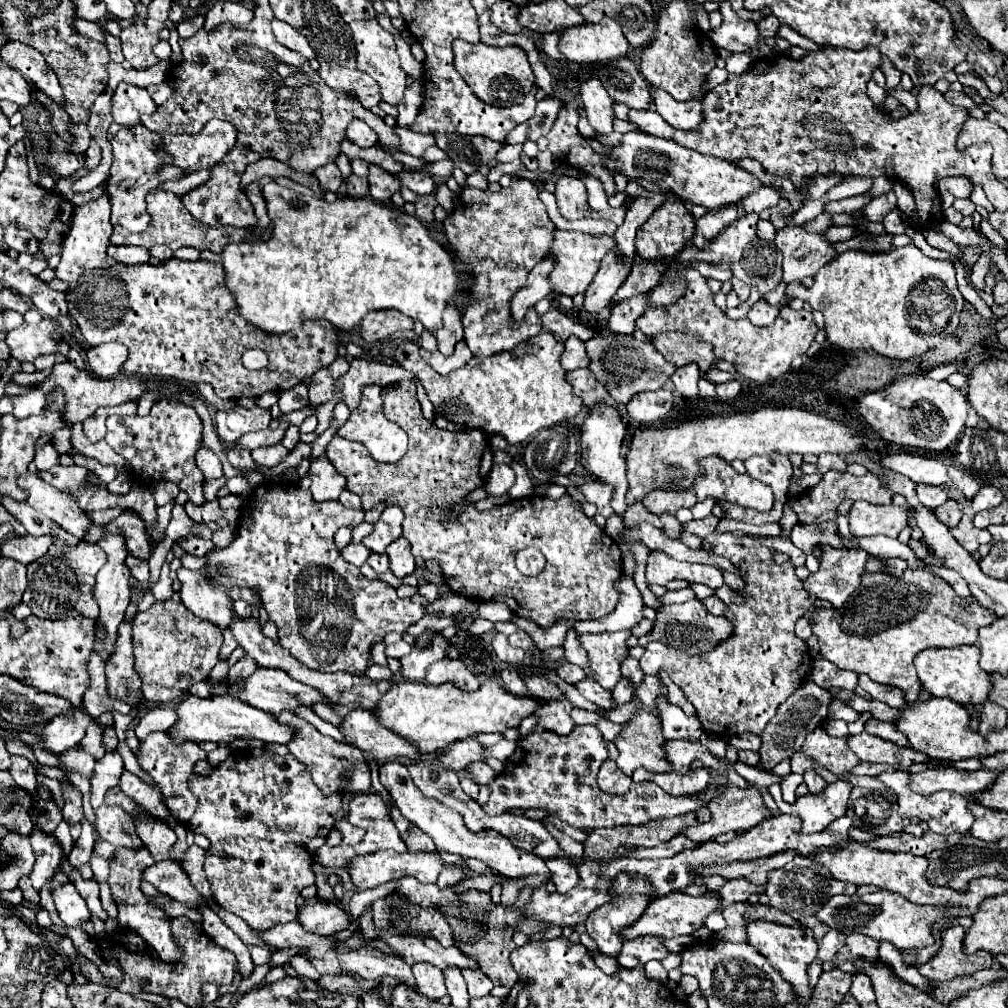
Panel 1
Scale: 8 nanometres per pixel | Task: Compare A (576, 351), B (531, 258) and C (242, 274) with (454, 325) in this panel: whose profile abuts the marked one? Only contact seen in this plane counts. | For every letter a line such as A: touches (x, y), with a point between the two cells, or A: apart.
A: apart
B: touches (462, 327)
C: touches (441, 316)

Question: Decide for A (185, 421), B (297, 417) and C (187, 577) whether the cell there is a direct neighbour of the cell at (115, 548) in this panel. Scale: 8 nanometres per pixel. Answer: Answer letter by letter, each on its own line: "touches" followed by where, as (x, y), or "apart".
A: apart
B: apart
C: apart

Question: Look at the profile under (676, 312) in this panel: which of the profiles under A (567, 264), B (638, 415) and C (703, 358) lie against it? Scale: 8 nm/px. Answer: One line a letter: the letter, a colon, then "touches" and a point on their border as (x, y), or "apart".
A: apart
B: apart
C: touches (692, 338)

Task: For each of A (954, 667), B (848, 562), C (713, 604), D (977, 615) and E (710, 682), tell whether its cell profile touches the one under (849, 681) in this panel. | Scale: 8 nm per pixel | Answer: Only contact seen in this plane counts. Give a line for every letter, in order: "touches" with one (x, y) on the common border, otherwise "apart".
A: apart
B: apart
C: apart
D: touches (839, 666)
E: touches (809, 669)

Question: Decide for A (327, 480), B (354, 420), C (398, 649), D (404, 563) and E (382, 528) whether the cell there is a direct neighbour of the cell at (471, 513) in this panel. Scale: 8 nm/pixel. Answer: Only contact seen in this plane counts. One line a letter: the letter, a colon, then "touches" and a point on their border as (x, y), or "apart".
A: touches (337, 470)
B: touches (364, 444)
C: apart
D: touches (409, 545)
E: touches (403, 515)

